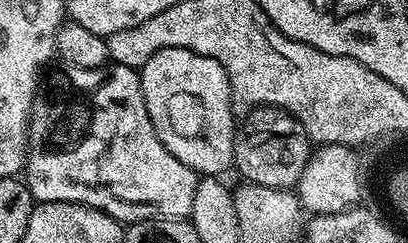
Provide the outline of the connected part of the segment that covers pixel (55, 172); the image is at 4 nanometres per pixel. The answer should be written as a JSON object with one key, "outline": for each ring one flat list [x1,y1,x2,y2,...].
{"outline":[[112,64,108,69,76,69,71,67,66,71,68,72,67,77,63,77,59,81,59,94,56,95,55,102,52,105,45,106,44,109,42,107,36,108,29,126,29,173,32,173,29,188,36,202,68,201,78,205,88,205,94,209,100,209,103,213,108,213,110,217,115,218,120,223,128,223,127,221,138,223,152,219,190,218,194,199,197,195,197,187,201,180,200,174,185,163,181,163,181,159,177,159,164,147,163,141,157,135,155,125,151,121,147,103,143,98,143,83,140,74,134,69,117,64]]}

